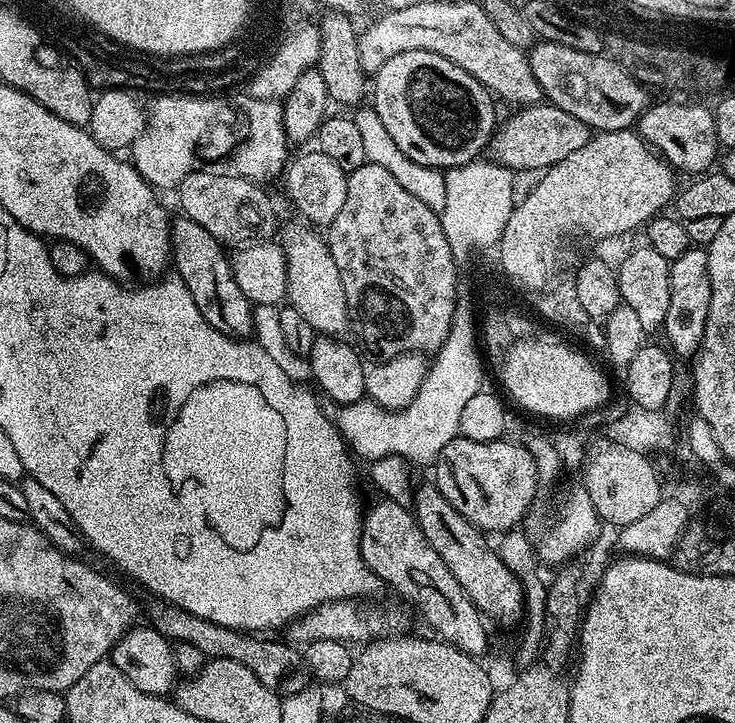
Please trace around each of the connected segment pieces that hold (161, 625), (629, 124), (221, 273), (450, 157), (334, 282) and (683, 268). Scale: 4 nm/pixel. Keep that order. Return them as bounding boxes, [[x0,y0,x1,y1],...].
[[148,602,310,696],[527,40,650,132],[172,215,253,338],[370,50,497,170],[282,224,350,337],[663,246,710,357]]

